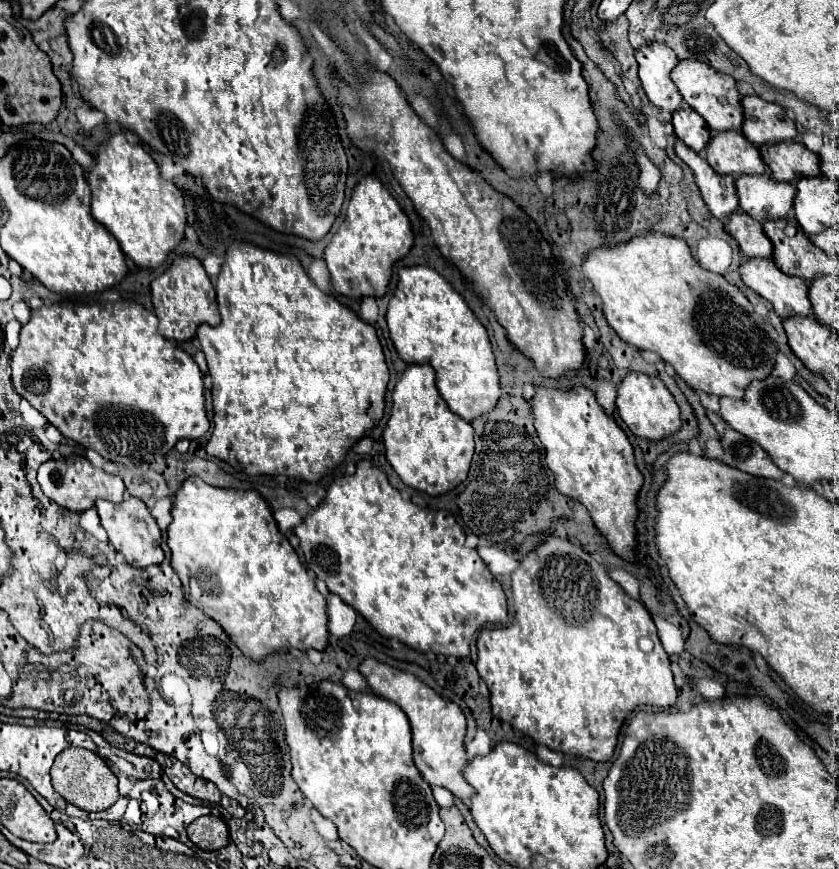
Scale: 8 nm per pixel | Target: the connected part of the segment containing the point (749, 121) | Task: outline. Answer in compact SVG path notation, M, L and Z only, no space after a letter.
M743 96L743 134L755 144L773 144L779 140L793 140L797 136L795 122L779 104L765 102L759 96Z

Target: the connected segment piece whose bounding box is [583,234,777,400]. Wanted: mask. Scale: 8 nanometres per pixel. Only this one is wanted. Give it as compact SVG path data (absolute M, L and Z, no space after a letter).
M647 234L615 250L595 250L591 258L585 258L583 272L601 296L607 322L619 338L639 350L659 354L693 390L741 400L753 380L765 380L771 374L777 348L763 328L763 318L755 314L753 304L737 286L701 268L681 238Z

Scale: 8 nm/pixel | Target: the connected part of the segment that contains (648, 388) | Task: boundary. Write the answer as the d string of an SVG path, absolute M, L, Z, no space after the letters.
M629 372L623 382L617 388L617 412L621 420L629 426L629 430L647 442L659 442L681 428L681 418L679 418L679 406L675 404L675 398L671 392L663 386L659 378L639 374L639 372Z

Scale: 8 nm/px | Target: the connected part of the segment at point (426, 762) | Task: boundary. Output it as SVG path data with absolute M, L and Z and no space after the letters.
M365 658L359 666L359 672L365 676L371 692L385 700L395 702L411 722L413 730L413 762L419 768L421 776L431 786L447 788L455 798L467 802L473 798L475 788L463 778L463 770L469 762L463 740L467 732L467 722L461 708L453 702L445 702L435 694L427 684L409 672L401 672L389 664L377 662L375 658Z

